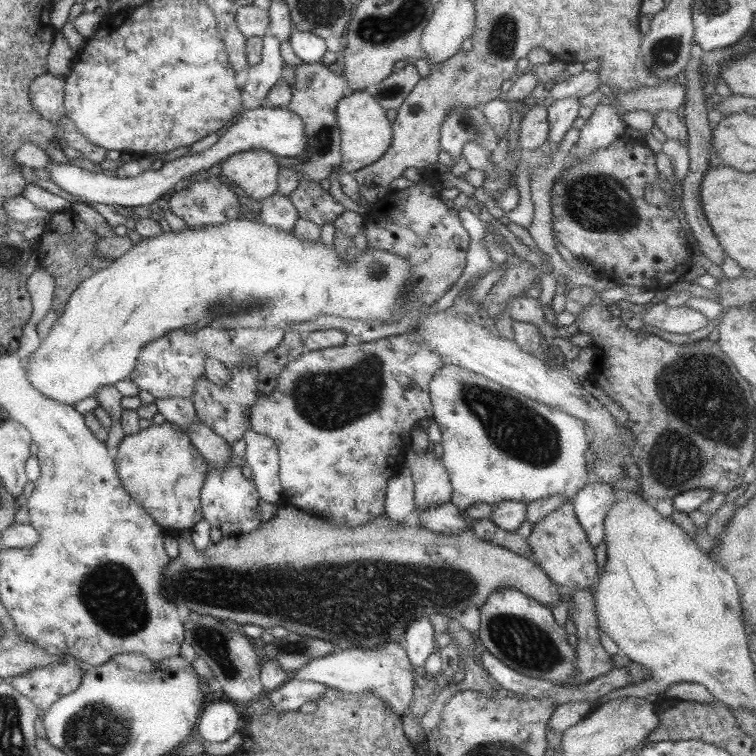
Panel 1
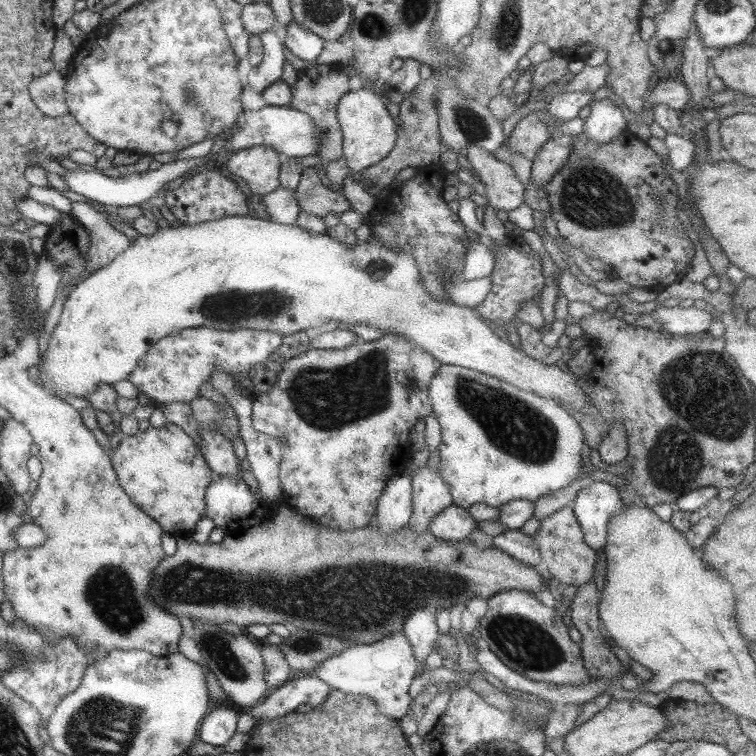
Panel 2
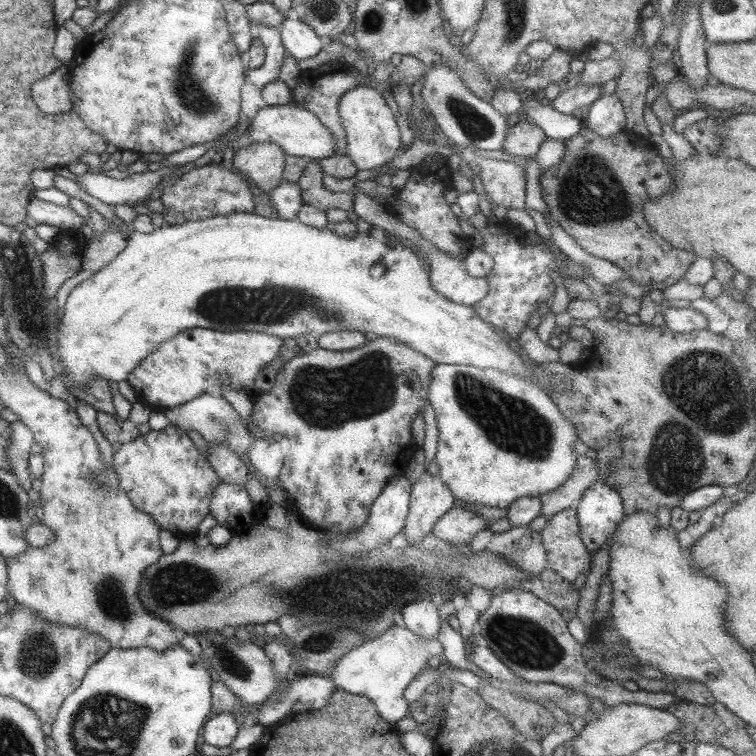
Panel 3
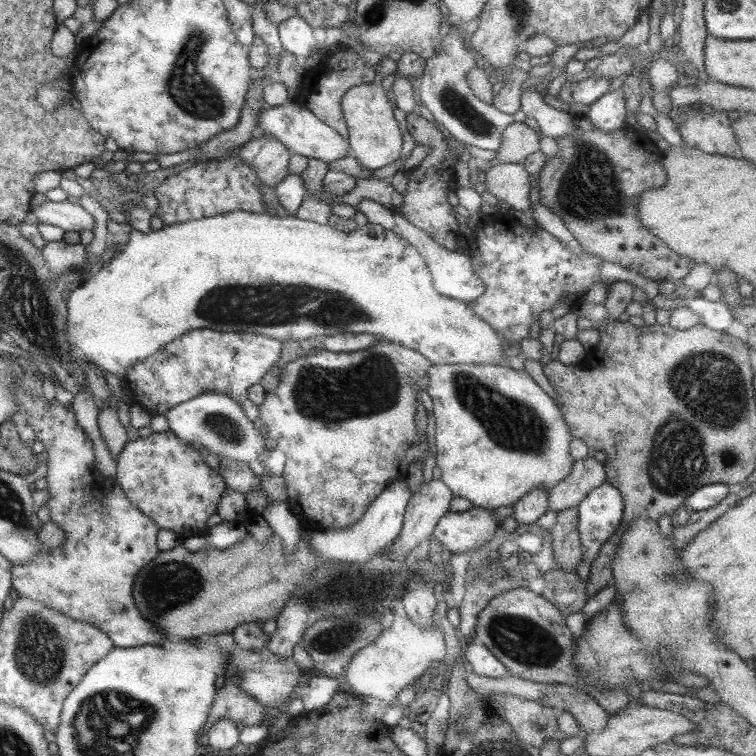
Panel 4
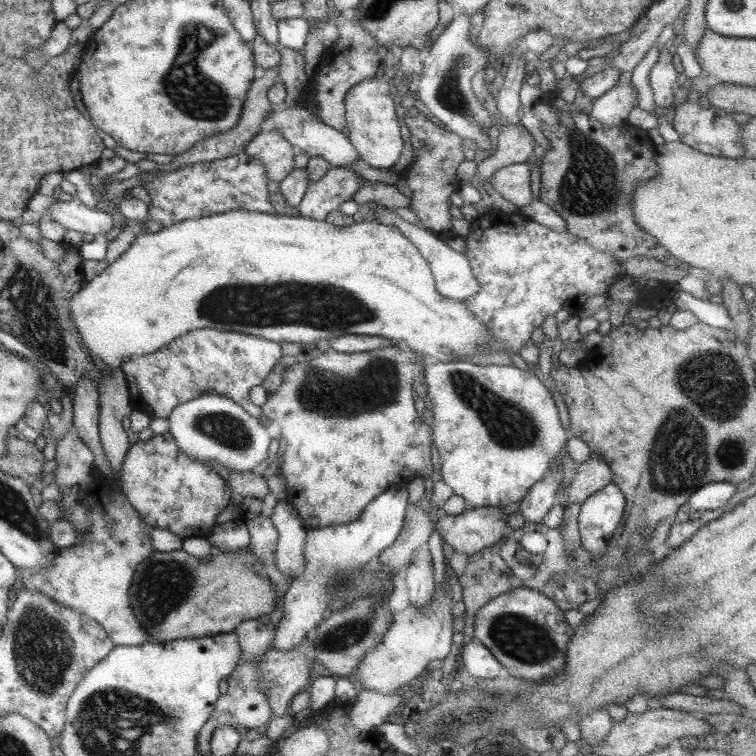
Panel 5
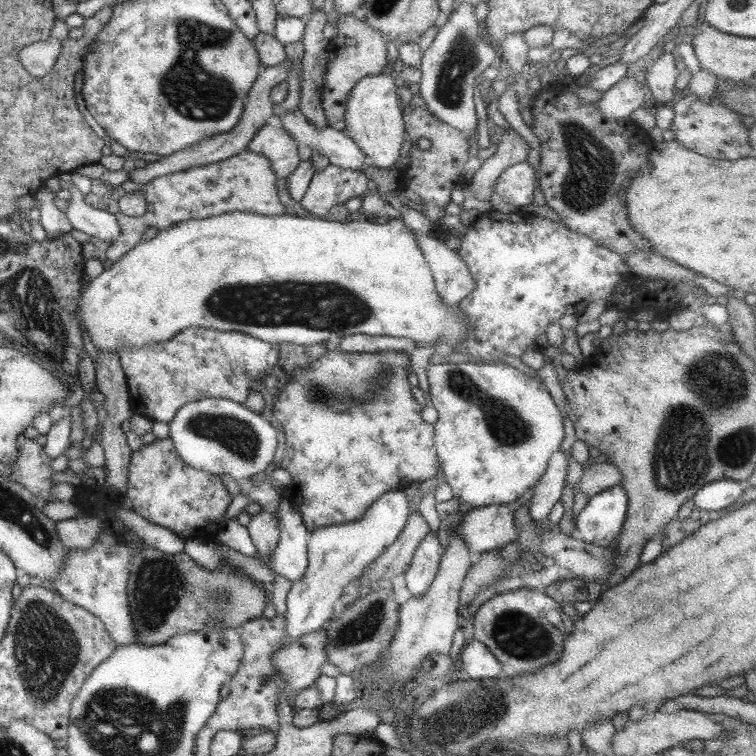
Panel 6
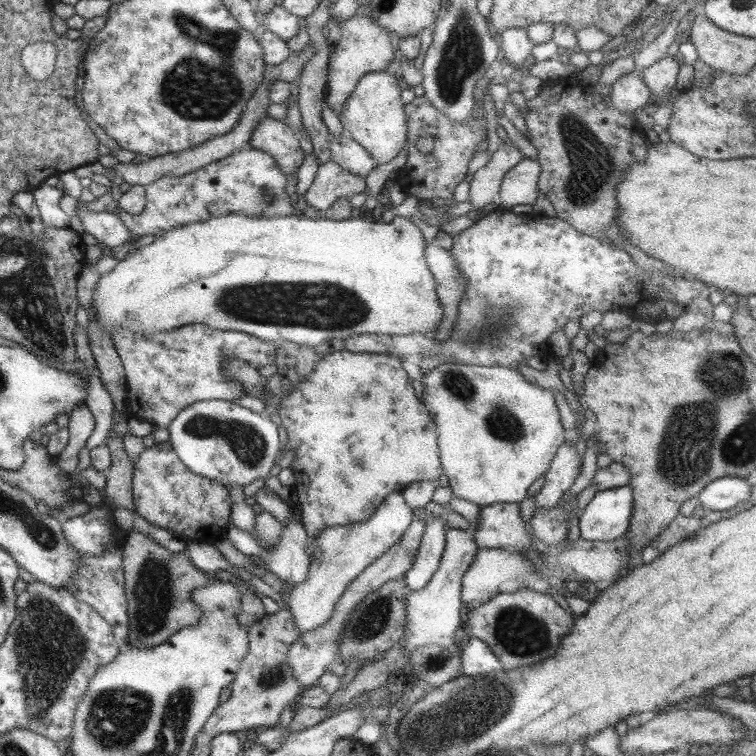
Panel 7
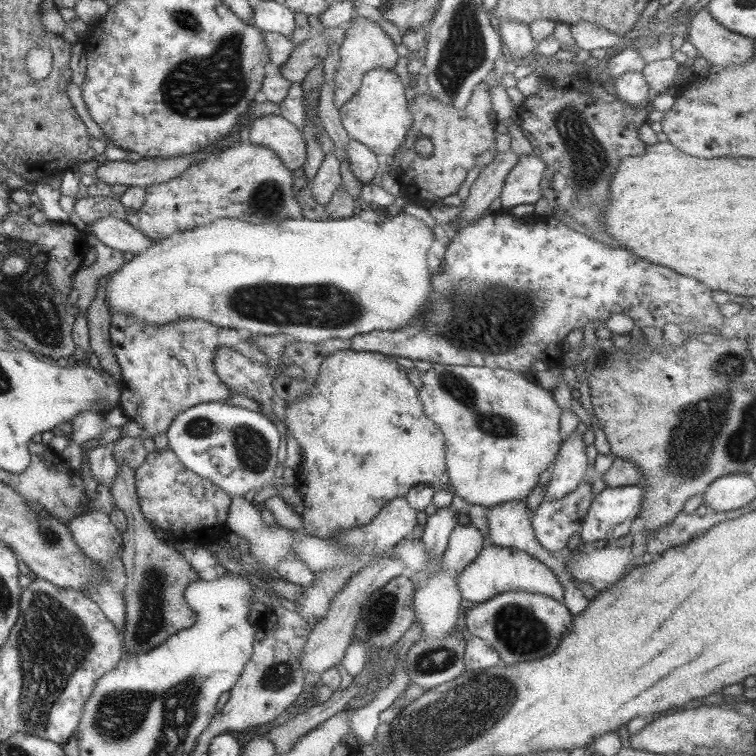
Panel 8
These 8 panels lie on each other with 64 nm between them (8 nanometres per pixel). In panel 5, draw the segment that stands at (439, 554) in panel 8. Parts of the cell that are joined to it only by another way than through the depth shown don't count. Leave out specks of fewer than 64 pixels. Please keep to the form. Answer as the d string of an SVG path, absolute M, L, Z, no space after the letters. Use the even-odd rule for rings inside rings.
M421 548L405 571L408 601L416 608L426 608L435 596L434 567L429 548Z

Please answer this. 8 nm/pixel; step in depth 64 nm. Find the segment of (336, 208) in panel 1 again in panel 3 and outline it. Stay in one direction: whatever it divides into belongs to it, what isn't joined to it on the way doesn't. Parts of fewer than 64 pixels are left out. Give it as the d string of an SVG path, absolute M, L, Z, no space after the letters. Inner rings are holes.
M317 162L307 164L303 176L297 183L302 194L303 204L314 206L316 210L330 210L330 208L342 208L348 212L353 208L354 198L350 193L332 193L323 186L324 172Z

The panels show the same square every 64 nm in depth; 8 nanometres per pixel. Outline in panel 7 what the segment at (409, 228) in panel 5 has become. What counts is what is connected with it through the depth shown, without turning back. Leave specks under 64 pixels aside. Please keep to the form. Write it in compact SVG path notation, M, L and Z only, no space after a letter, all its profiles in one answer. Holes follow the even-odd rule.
M428 242L425 256L432 276L436 280L436 294L443 305L444 317L438 326L435 338L439 341L447 340L458 319L458 302L464 296L466 279L462 277L460 269L449 250L440 245Z

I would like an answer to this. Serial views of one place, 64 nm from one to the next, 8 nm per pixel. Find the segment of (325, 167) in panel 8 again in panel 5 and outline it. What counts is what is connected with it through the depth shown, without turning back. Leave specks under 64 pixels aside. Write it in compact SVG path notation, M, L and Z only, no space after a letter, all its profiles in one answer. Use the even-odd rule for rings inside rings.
M331 167L326 175L309 184L298 205L298 212L302 217L324 221L330 211L337 210L342 202L354 198L365 182L349 168Z

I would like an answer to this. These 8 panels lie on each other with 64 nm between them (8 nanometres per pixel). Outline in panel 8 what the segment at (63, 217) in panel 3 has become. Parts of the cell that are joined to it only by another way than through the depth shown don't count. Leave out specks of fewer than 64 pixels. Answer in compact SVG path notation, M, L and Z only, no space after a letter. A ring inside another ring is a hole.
M114 216L96 220L94 224L90 225L90 230L100 242L125 253L127 257L138 255L156 243L154 239L148 238L146 234L142 234L140 230L131 226L130 222Z

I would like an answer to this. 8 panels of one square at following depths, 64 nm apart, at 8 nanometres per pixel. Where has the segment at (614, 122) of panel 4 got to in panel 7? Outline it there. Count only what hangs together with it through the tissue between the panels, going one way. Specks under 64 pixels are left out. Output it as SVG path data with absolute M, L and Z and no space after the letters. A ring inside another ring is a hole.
M641 72L618 78L618 81L612 85L612 89L608 97L609 104L620 113L632 113L638 109L645 109L650 98L650 90L644 83Z

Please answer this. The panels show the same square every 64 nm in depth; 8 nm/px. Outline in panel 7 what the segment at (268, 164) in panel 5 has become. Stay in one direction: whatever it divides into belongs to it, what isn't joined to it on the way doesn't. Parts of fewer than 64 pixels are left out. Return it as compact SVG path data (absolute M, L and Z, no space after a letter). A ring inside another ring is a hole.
M270 118L260 121L258 127L254 127L249 144L270 154L284 175L297 173L305 159L297 130L282 121Z

